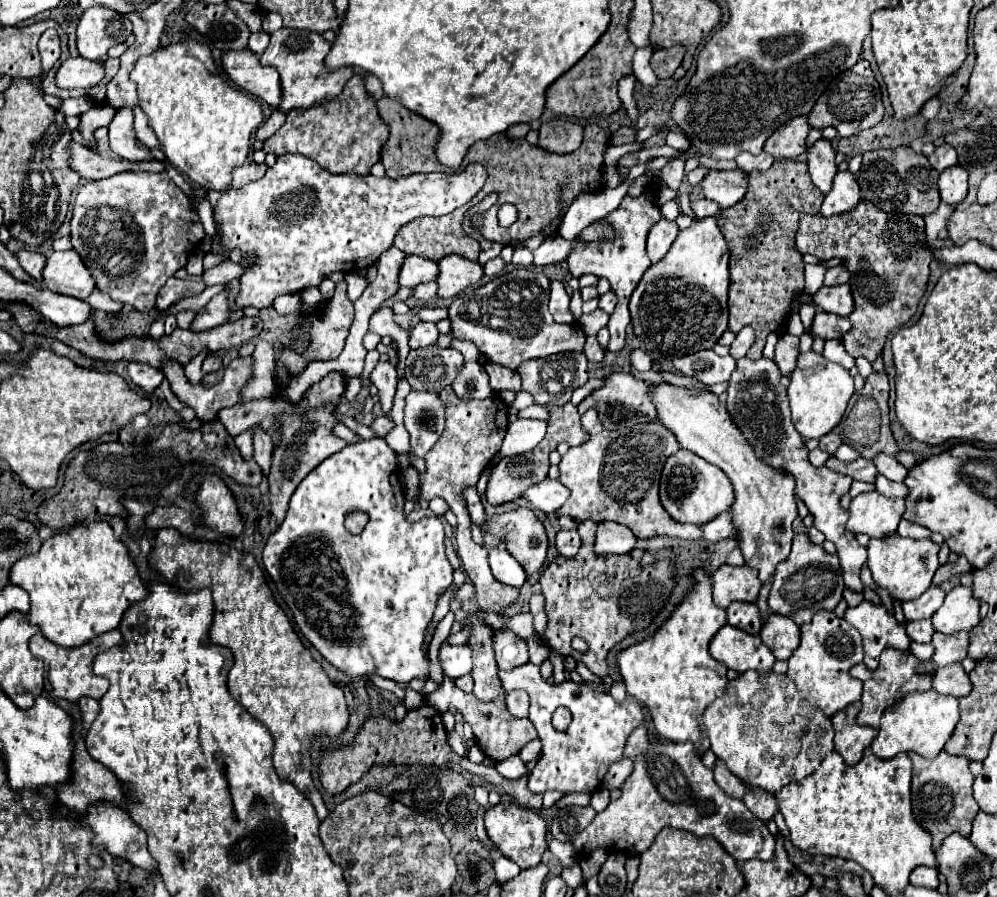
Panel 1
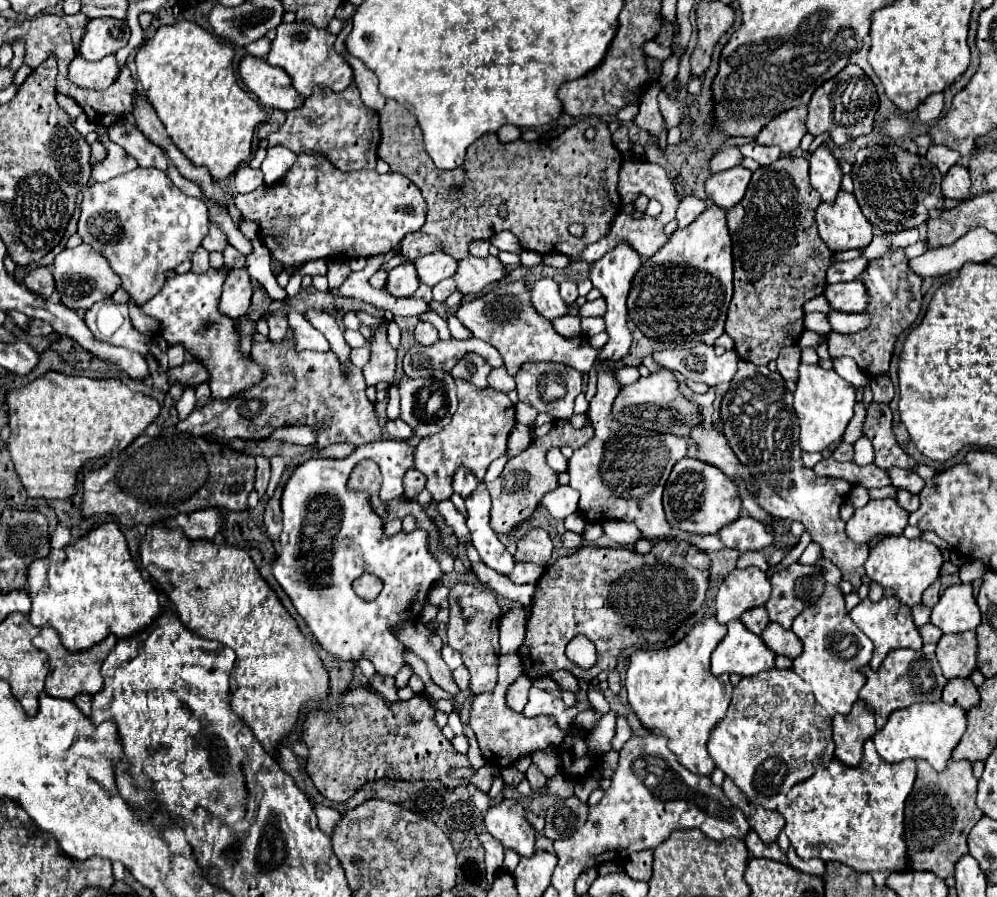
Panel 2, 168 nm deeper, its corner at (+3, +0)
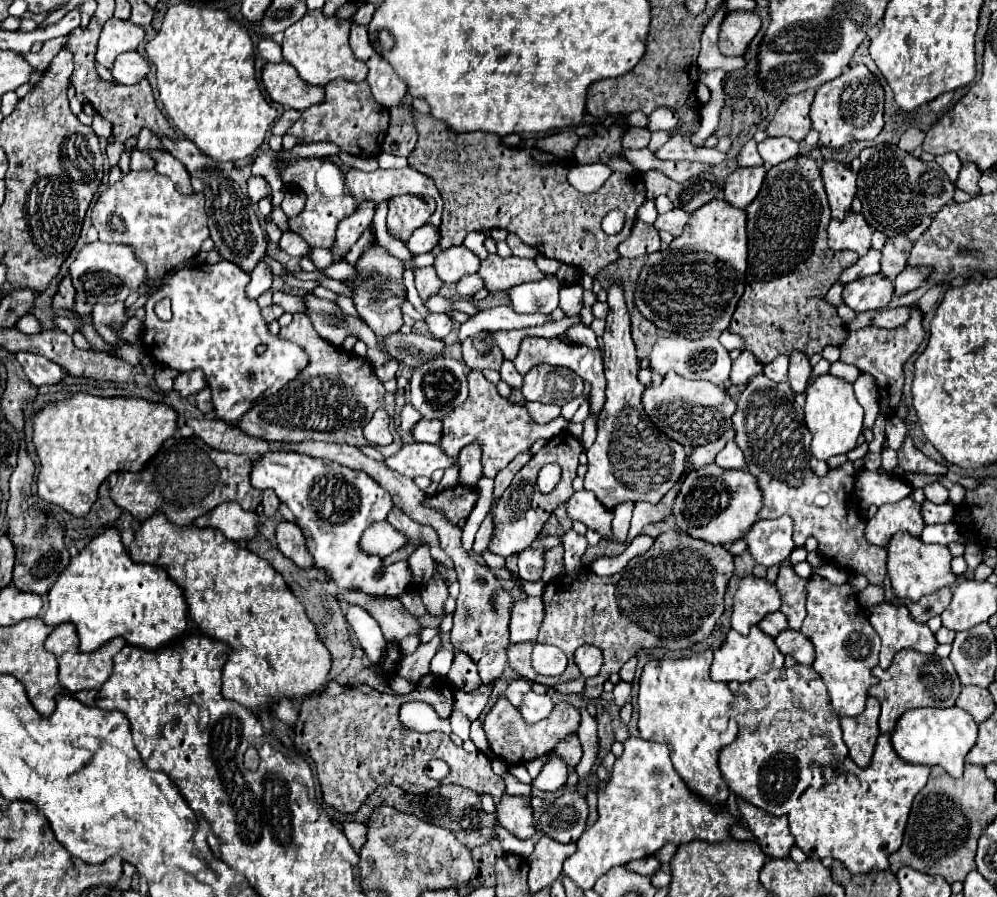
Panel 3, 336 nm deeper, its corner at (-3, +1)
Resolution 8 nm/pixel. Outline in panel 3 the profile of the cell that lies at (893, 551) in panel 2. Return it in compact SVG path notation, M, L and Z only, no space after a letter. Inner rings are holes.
M898 532L892 536L886 550L888 550L888 562L886 562L888 578L890 578L890 584L900 600L918 602L922 596L934 594L938 588L950 586L956 580L956 576L950 570L952 554L948 552L946 546L924 544L916 536L910 536L906 532Z

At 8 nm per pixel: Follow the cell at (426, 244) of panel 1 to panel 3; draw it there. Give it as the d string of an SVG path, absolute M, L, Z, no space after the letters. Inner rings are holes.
M408 106L408 110L418 132L418 142L408 156L408 164L432 178L444 200L442 224L438 228L438 246L442 250L460 246L470 232L504 228L516 234L524 244L540 250L540 254L564 264L580 266L592 278L598 270L618 258L616 246L630 236L636 210L646 200L642 174L620 156L620 140L626 130L622 124L592 124L596 134L592 138L582 136L572 156L562 160L560 156L538 148L510 148L502 144L500 136L490 132L456 136L444 122L418 112L414 106ZM592 162L602 162L612 168L612 176L598 192L580 194L568 184L568 170L572 164ZM612 210L622 210L626 214L626 224L616 236L608 236L600 228L602 218Z

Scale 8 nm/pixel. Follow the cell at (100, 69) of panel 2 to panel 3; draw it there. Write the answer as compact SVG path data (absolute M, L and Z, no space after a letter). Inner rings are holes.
M134 50L120 54L110 70L114 82L118 84L136 84L150 72L150 64Z

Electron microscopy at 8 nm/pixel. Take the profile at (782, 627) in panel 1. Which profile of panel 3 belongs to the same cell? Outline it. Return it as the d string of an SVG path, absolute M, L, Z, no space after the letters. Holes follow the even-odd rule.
M790 628L782 630L776 636L776 646L782 654L790 654L800 664L812 664L812 660L814 660L812 642L802 632L796 632Z

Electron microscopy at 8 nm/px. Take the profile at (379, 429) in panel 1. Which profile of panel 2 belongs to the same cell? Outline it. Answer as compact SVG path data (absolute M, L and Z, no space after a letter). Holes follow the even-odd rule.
M396 419L396 421L388 421L386 425L386 433L392 437L392 439L412 439L412 427L408 427L408 423L404 423L402 419Z

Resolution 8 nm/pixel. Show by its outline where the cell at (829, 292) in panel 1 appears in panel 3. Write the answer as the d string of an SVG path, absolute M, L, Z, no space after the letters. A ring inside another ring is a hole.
M874 274L844 284L842 298L844 304L850 306L852 310L868 312L868 310L886 308L888 302L892 300L892 292L894 292L894 284L886 276Z

